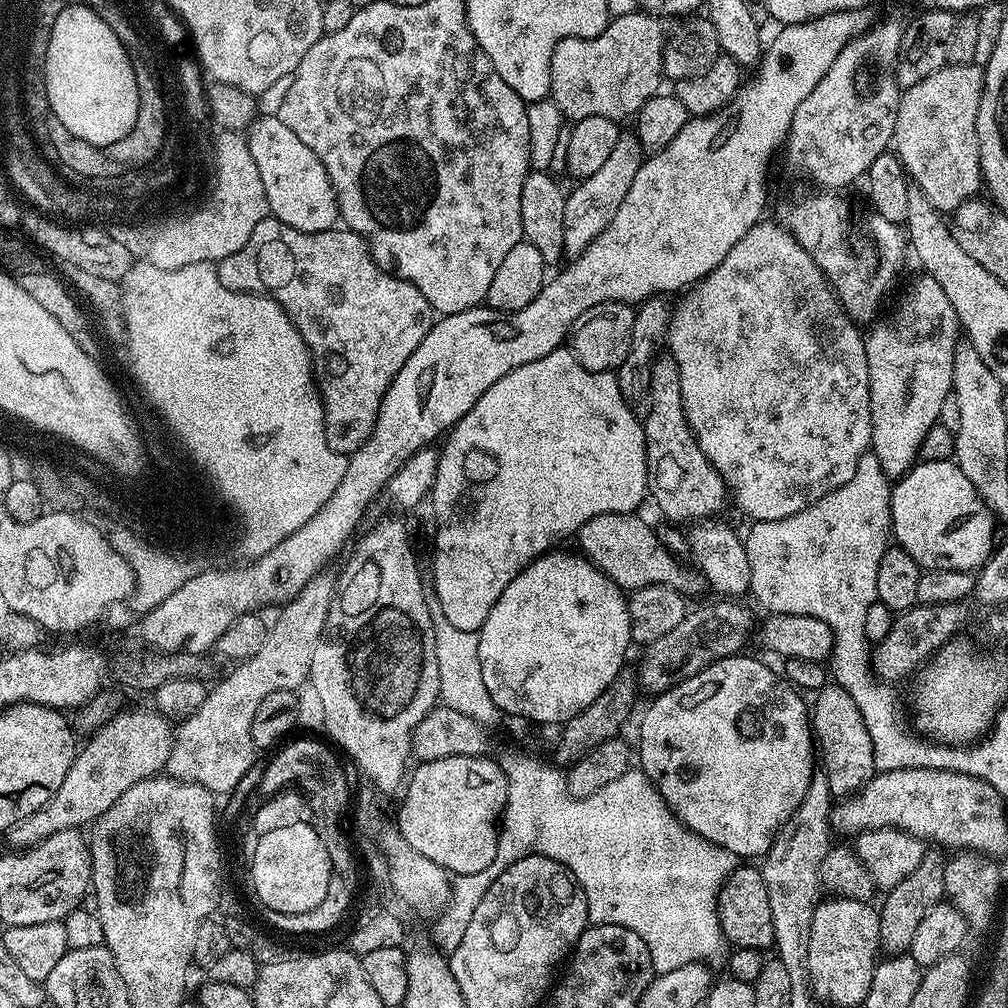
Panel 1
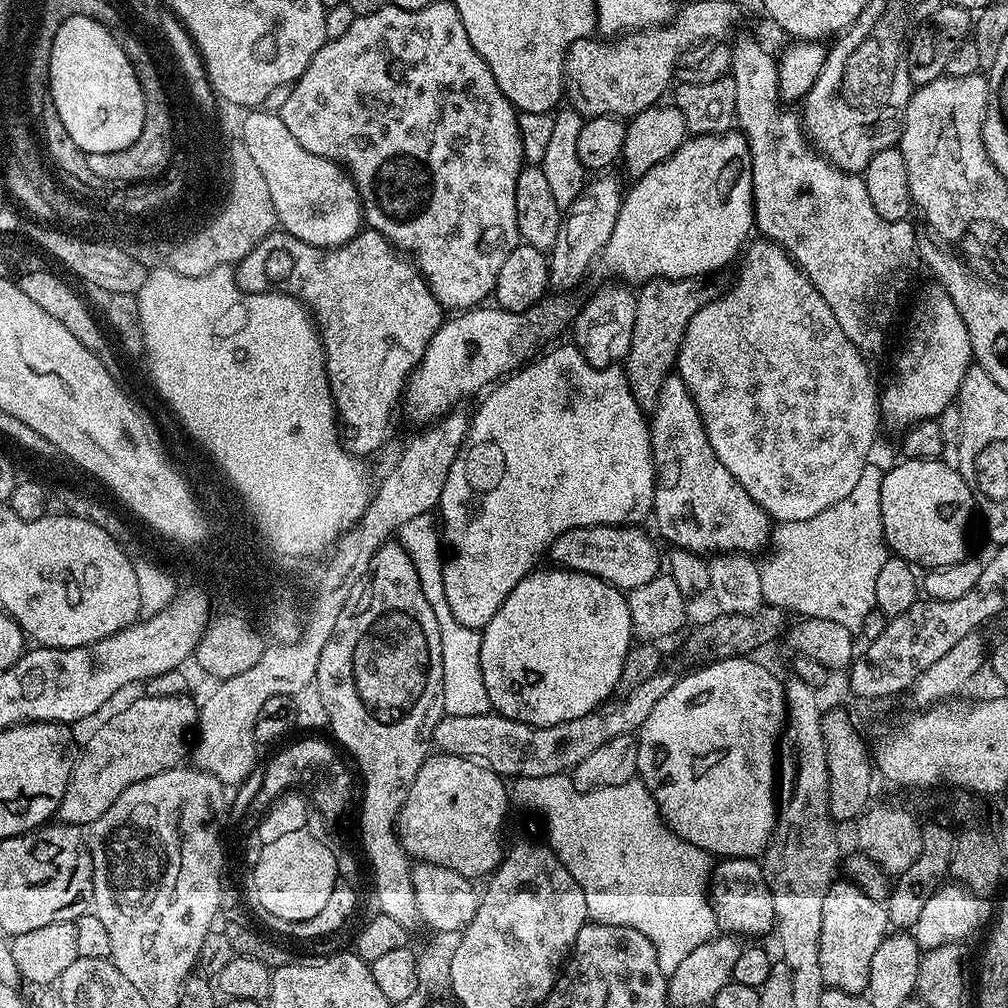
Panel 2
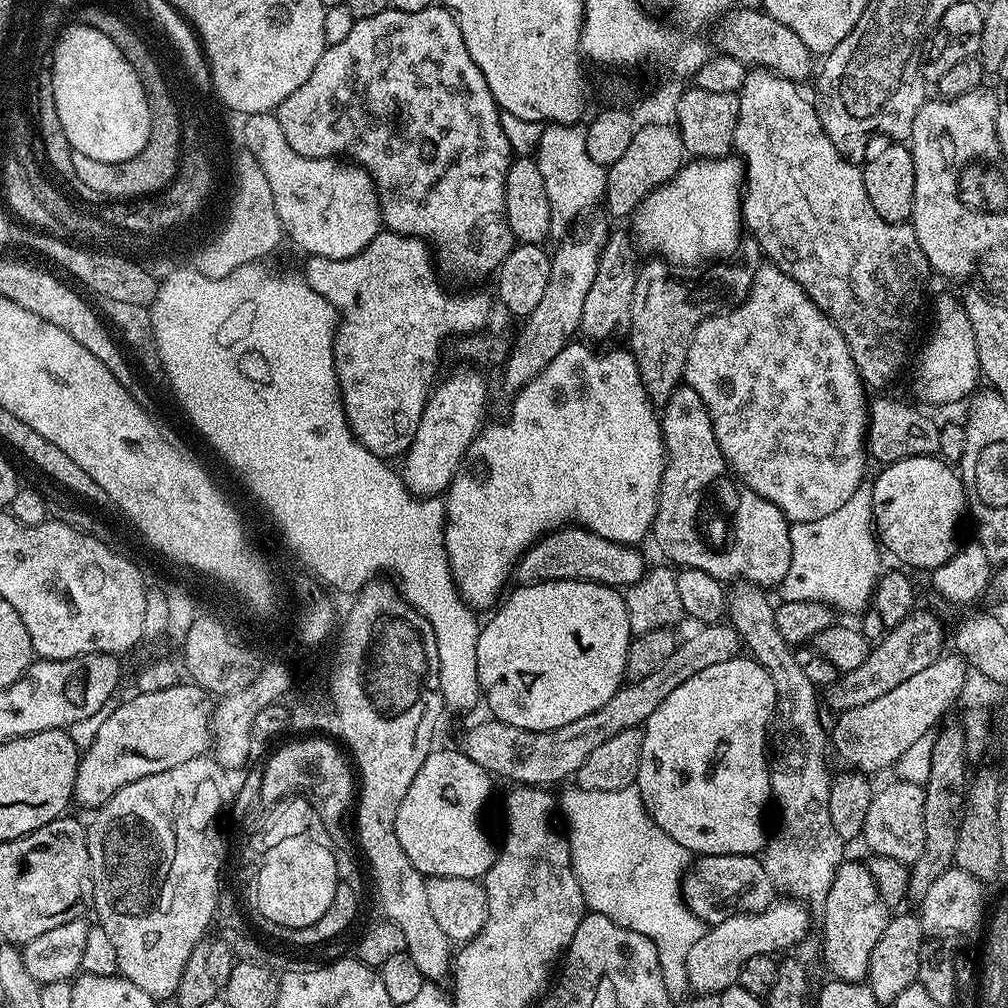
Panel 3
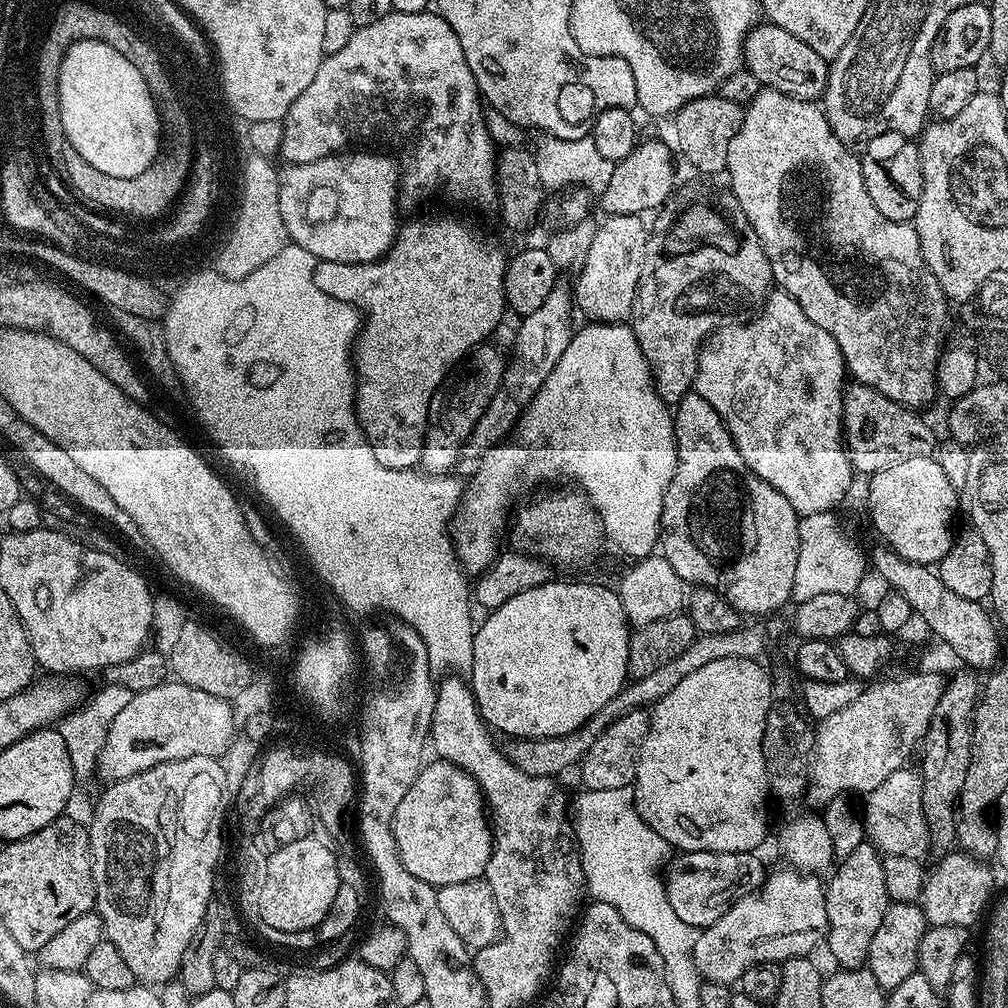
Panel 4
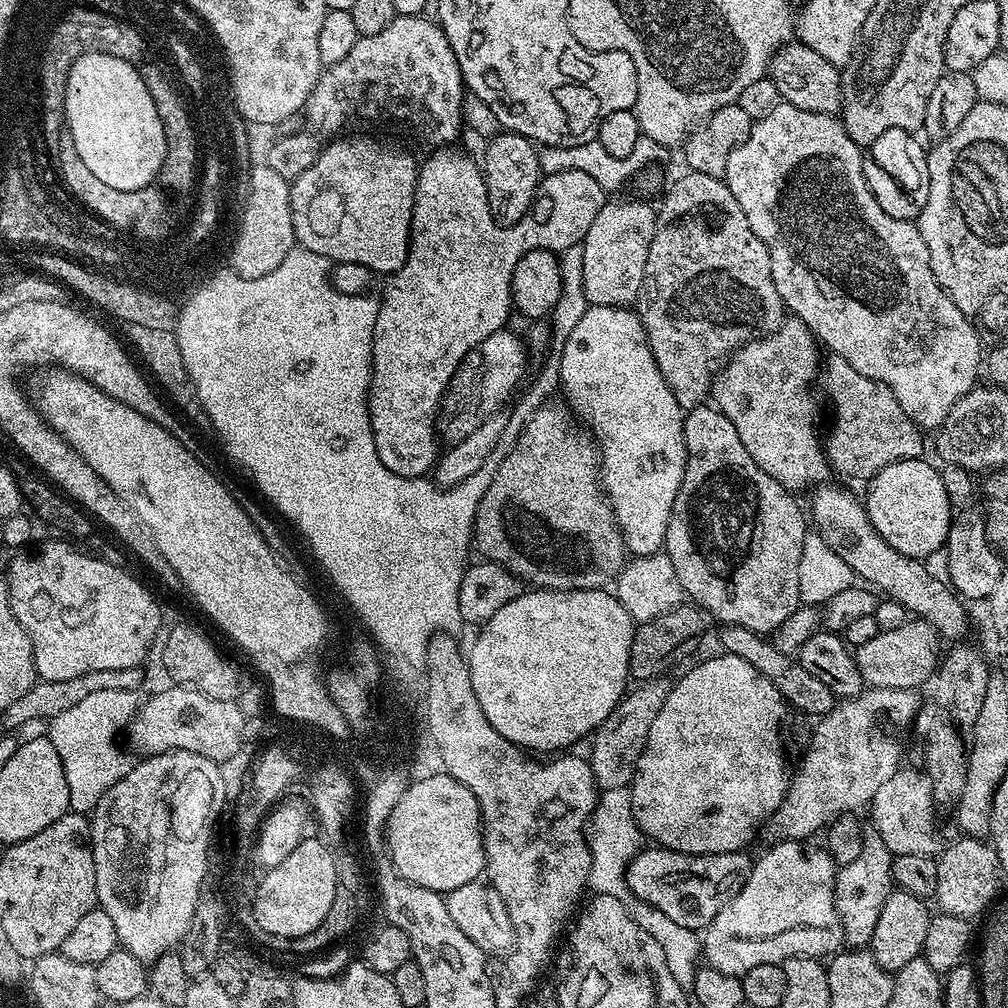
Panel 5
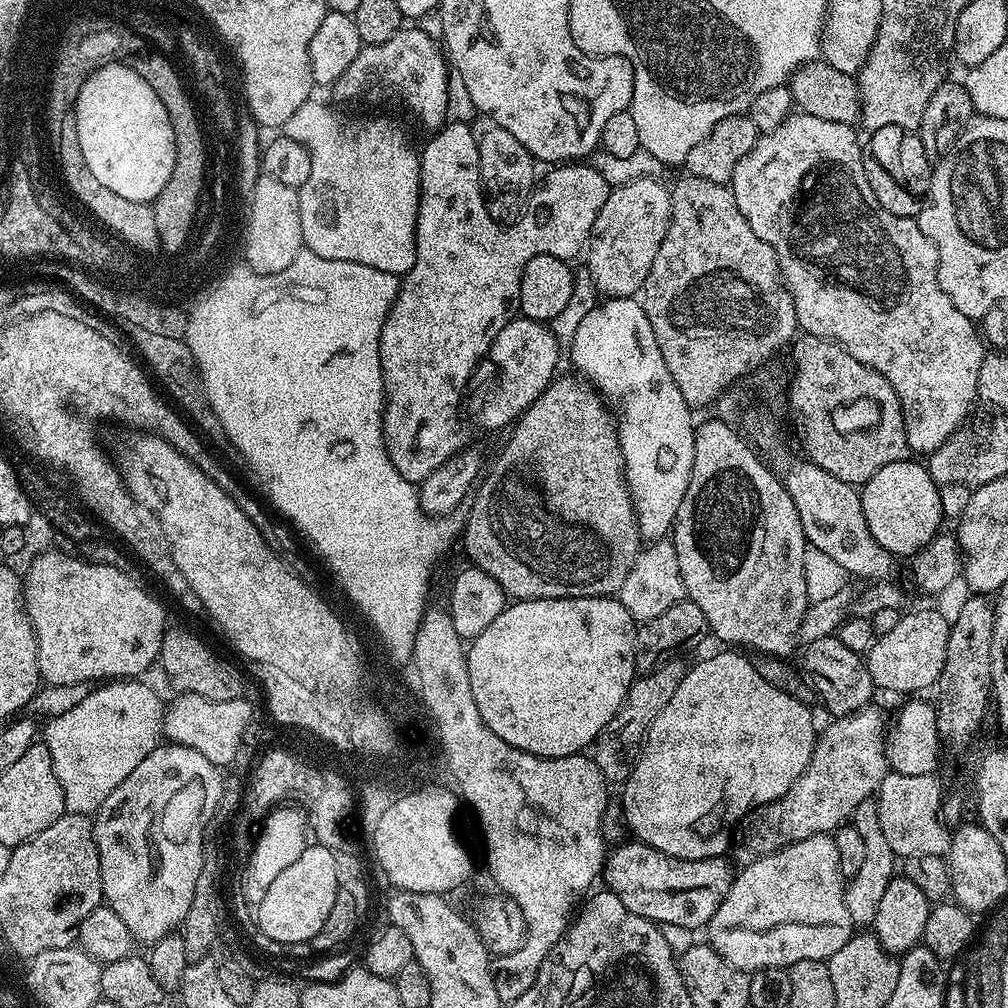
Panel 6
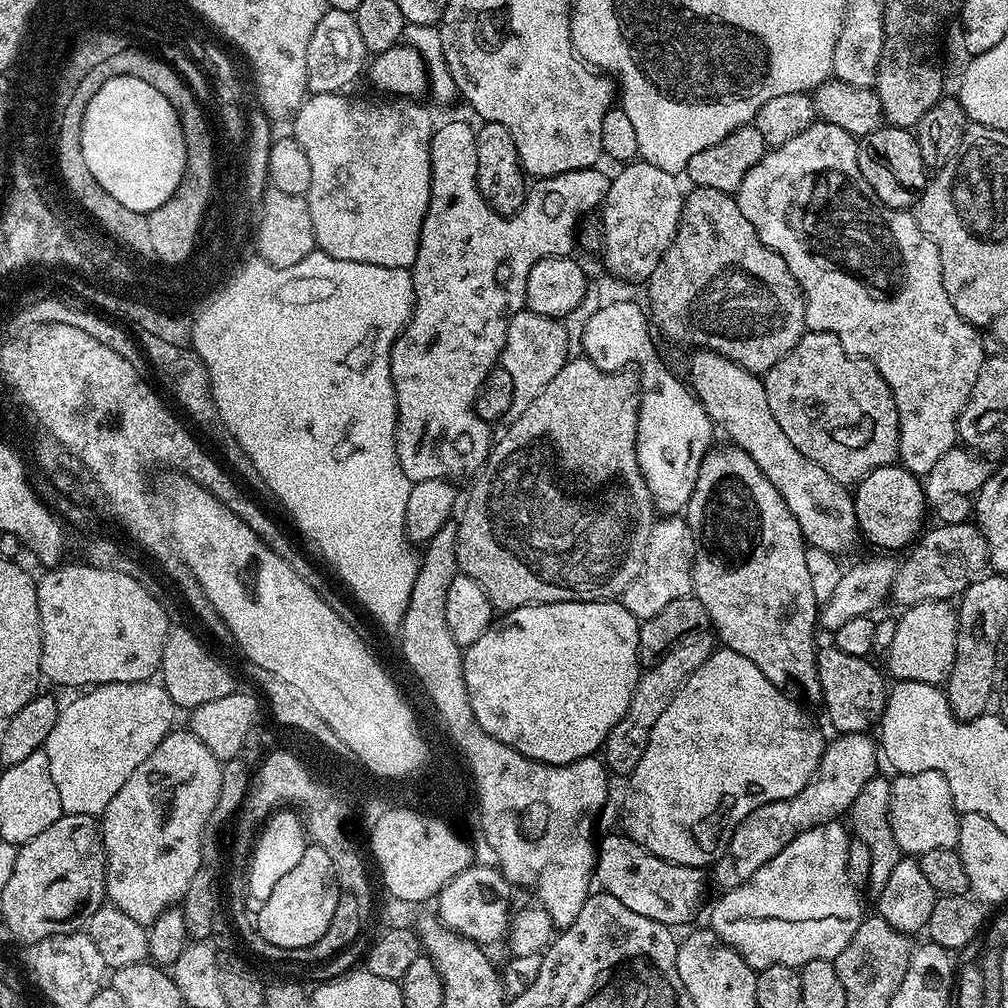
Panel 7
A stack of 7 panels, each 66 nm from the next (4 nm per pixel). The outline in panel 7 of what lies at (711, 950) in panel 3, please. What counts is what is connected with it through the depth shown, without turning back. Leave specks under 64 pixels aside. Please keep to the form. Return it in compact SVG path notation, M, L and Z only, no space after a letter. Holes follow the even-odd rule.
M833 822L816 826L810 830L798 834L783 848L778 854L774 854L774 858L770 858L770 862L766 862L766 866L762 866L762 870L758 870L758 874L754 874L742 886L732 888L728 892L723 893L719 898L720 901L712 908L712 924L711 931L715 932L717 938L728 944L748 963L749 966L757 970L766 966L790 966L797 970L804 967L806 962L814 962L815 960L830 960L835 961L838 954L842 954L842 950L846 950L846 945L849 944L850 938L854 938L854 930L858 930L861 920L864 919L865 909L860 909L861 893L850 882L850 874L848 873L848 855L850 854L850 832L847 827L843 828L843 823Z

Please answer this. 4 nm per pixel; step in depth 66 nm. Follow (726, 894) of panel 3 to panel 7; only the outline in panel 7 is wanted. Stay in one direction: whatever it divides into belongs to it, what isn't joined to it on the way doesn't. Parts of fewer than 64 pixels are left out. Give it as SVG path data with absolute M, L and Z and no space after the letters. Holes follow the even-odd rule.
M619 835L608 836L604 841L599 841L594 873L599 887L618 898L622 906L634 910L634 914L642 914L642 918L654 918L654 922L669 926L694 919L704 900L705 869L672 864L658 858L628 835Z

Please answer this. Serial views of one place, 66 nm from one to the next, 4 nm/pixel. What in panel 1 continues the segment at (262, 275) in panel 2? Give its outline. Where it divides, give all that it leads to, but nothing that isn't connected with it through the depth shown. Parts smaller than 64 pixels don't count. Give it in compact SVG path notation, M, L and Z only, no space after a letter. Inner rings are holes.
M265 218L262 222L258 222L258 226L254 226L254 234L250 234L250 242L246 242L246 246L242 246L240 255L219 261L218 271L224 285L235 286L250 282L253 289L263 290L288 311L288 316L294 322L298 334L302 334L308 352L312 356L312 374L316 377L320 397L324 403L326 442L330 446L330 450L334 450L340 456L345 458L351 456L358 450L358 446L362 446L362 442L366 442L366 438L370 438L378 418L380 403L394 374L398 374L398 370L402 370L406 358L410 358L410 354L414 354L414 350L418 350L418 342L422 342L422 338L426 338L426 334L432 328L434 313L431 306L428 305L428 300L422 294L422 290L418 290L418 286L414 286L408 280L403 280L401 276L393 276L391 272L385 272L383 268L376 265L376 260L372 257L372 250L368 247L368 241L347 226L328 228L325 232L303 232L294 230L294 226L286 226L286 222L275 218Z

